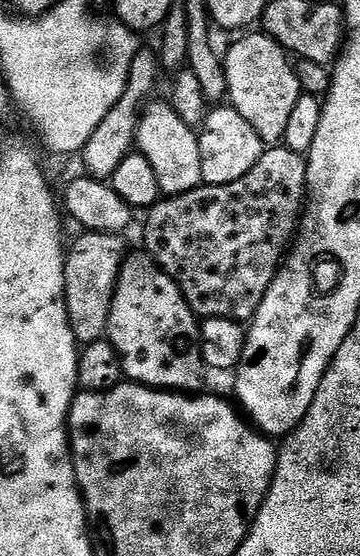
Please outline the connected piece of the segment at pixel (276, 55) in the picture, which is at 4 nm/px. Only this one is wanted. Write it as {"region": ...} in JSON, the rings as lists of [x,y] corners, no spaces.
{"region":[[[258,34],[237,40],[227,55],[225,51],[223,72],[227,78],[227,99],[230,106],[235,107],[249,125],[253,125],[264,144],[275,145],[282,140],[293,107],[304,92],[288,52],[273,37]]]}

